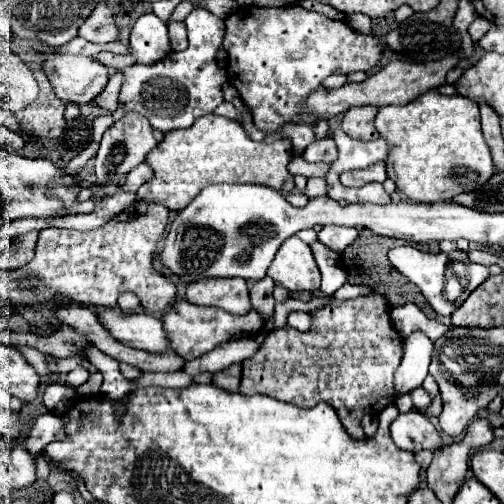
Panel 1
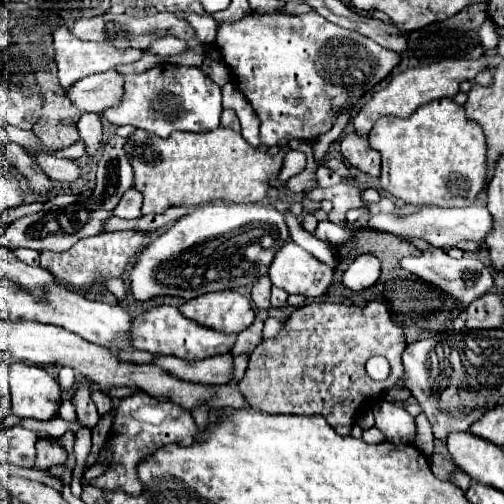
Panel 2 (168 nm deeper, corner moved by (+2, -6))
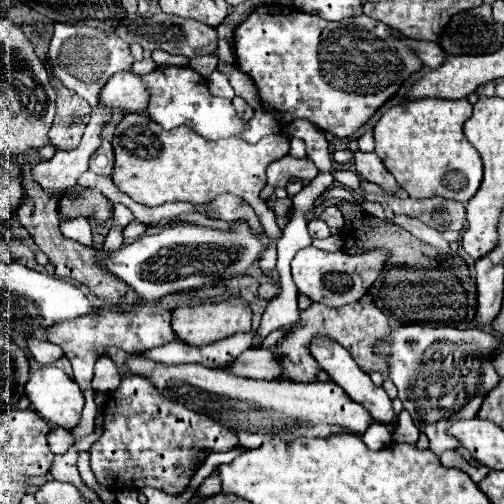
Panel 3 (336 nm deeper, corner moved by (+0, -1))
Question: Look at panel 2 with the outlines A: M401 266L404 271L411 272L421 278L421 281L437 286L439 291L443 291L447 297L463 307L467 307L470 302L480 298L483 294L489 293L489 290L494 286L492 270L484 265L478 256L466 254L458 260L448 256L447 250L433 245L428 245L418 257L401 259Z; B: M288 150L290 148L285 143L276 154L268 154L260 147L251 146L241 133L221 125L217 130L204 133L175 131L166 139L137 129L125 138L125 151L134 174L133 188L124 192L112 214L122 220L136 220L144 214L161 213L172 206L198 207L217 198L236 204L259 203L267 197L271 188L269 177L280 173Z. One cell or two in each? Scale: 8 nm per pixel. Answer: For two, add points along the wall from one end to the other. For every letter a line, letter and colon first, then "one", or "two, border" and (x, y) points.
A: one
B: two, border (133, 187), (142, 197), (140, 206), (142, 215)

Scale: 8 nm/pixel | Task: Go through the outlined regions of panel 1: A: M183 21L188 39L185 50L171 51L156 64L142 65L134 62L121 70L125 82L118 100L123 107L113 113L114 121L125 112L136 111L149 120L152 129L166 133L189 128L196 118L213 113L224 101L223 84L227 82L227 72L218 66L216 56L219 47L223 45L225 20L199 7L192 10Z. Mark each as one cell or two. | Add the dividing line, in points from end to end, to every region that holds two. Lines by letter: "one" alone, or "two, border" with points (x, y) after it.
A: one

